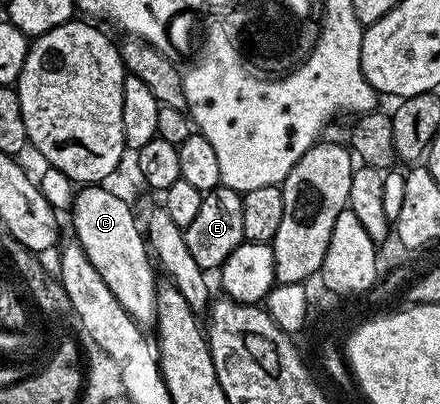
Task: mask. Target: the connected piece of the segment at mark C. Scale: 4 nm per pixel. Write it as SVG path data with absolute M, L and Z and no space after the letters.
M102 184L84 185L75 197L71 221L75 224L74 240L78 241L89 262L101 275L117 302L140 327L151 327L157 315L156 266L145 240L144 230L135 222L135 213L123 197Z

